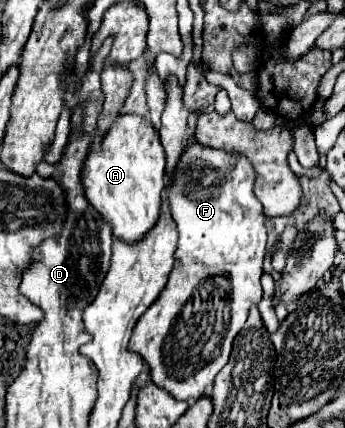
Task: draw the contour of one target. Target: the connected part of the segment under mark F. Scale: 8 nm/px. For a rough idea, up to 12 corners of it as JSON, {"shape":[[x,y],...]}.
{"shape":[[188,144],[176,264],[130,350],[210,392],[262,300],[266,216],[244,156]]}

